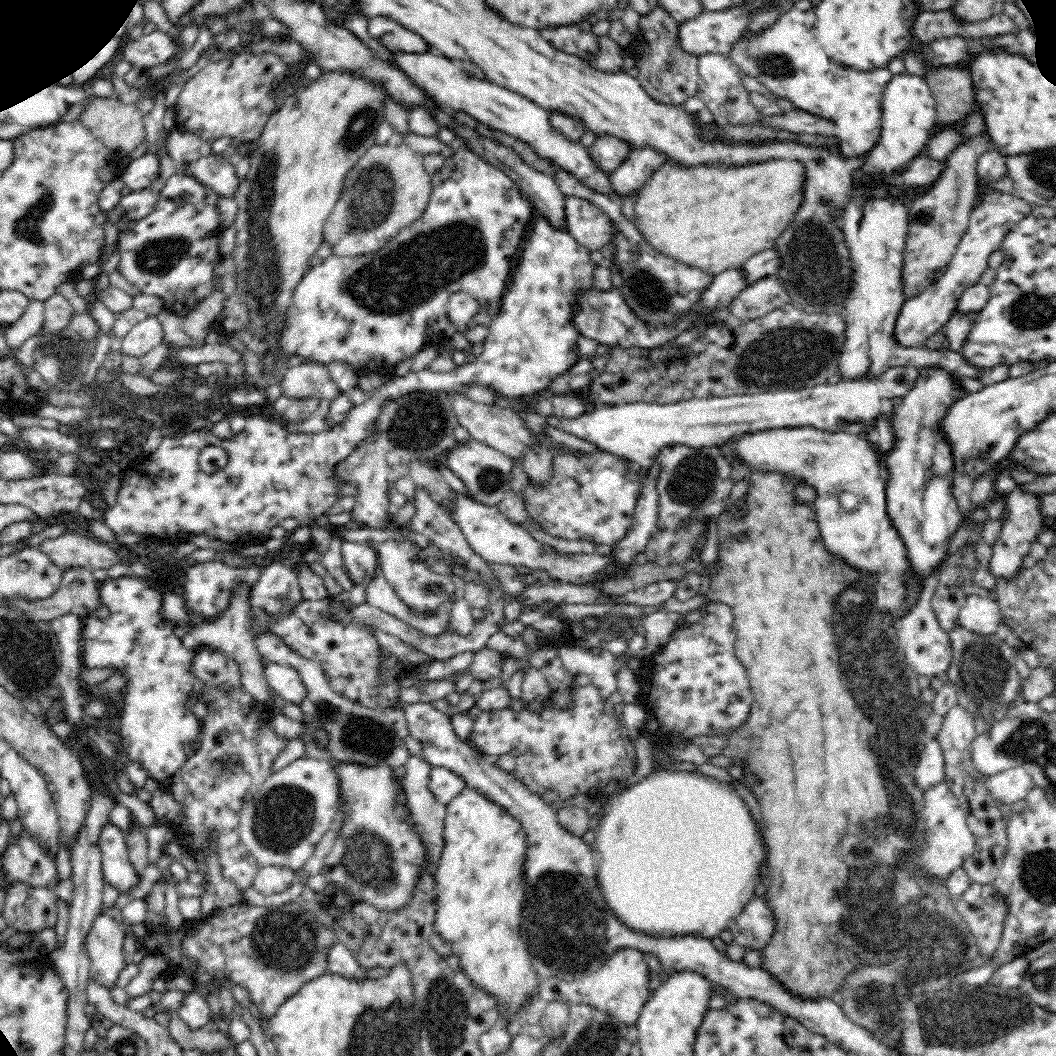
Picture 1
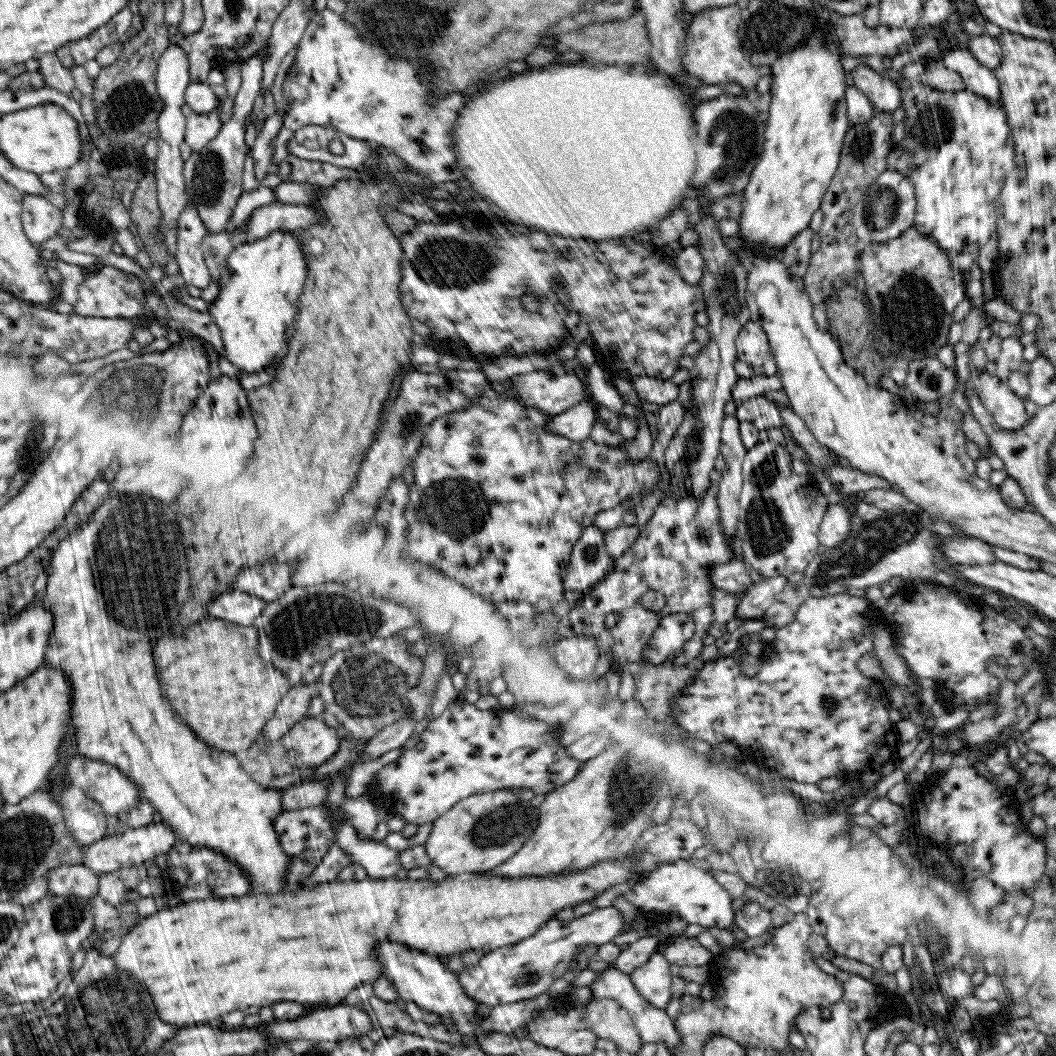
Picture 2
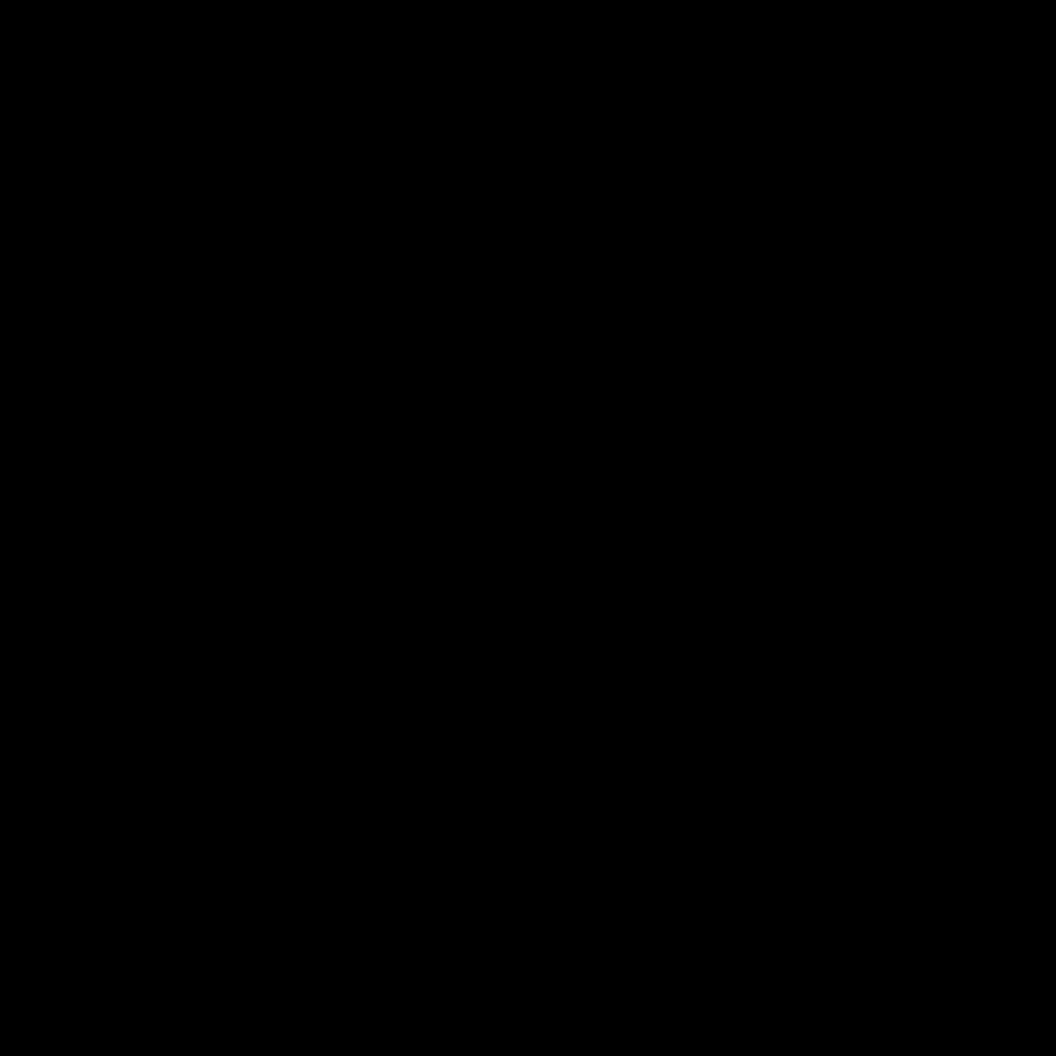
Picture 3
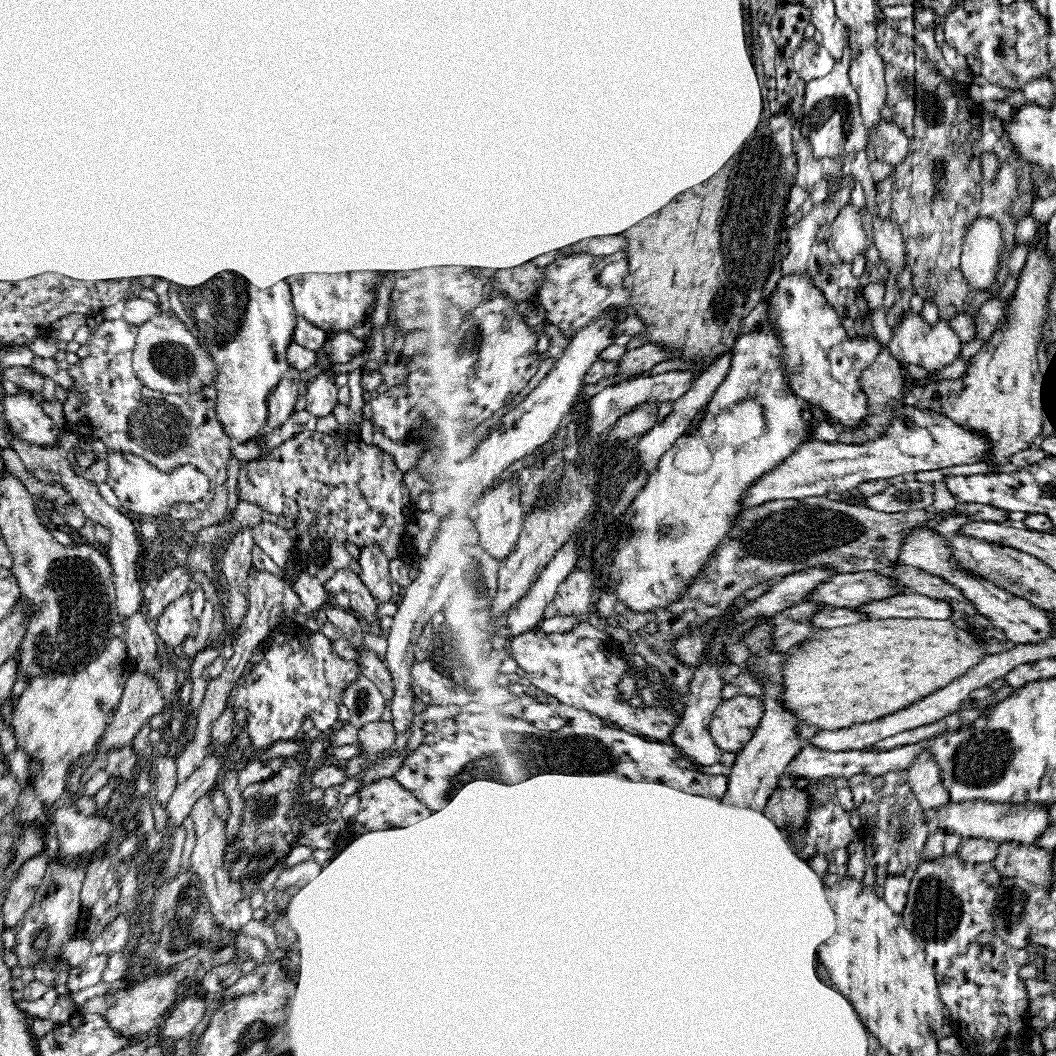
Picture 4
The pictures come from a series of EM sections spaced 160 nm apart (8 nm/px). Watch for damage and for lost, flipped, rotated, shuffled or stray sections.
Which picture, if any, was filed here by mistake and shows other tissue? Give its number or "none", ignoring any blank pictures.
none

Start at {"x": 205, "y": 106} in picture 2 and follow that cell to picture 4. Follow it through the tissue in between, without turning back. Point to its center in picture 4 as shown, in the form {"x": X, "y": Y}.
{"x": 811, "y": 61}

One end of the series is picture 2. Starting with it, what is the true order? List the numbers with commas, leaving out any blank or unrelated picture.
2, 1, 4

